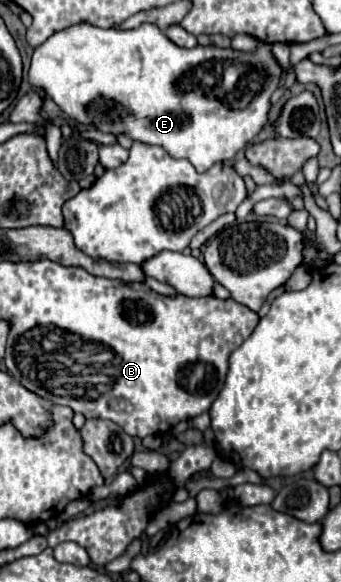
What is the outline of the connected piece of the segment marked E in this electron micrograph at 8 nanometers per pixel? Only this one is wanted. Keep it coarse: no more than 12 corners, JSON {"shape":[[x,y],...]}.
{"shape":[[85,21],[27,79],[197,173],[263,129],[283,71]]}

